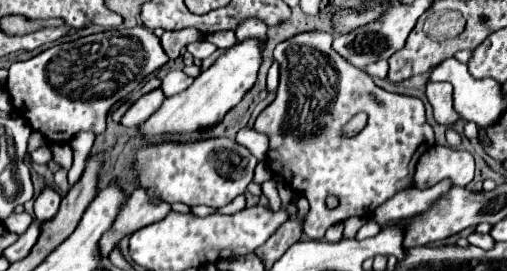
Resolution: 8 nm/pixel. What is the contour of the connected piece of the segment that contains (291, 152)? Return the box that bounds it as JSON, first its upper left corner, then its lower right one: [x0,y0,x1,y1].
[254,31,474,239]

